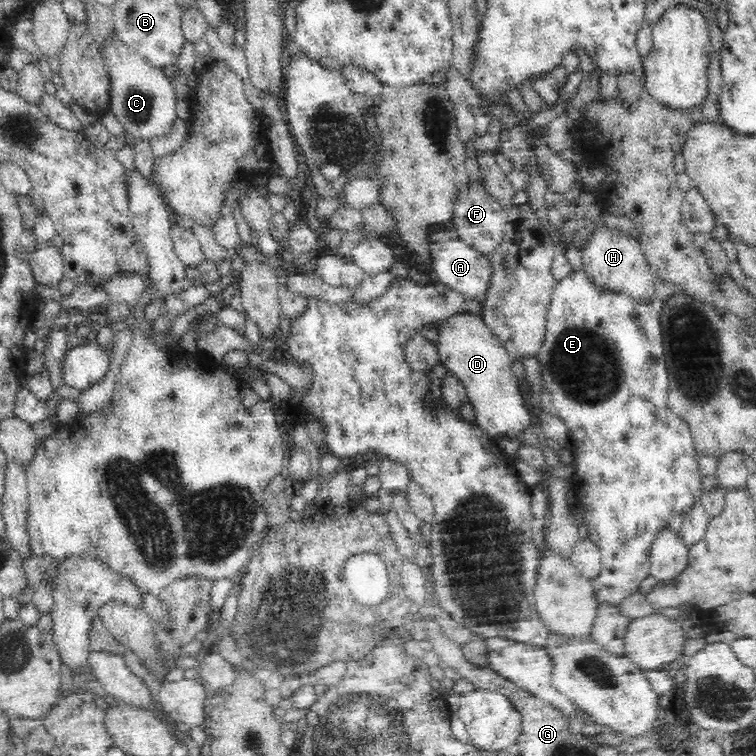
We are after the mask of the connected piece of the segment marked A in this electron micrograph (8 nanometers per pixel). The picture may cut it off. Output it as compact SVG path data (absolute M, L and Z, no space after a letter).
M450 229L448 234L446 232L436 232L433 240L433 245L430 246L430 253L432 253L431 266L440 283L449 286L459 296L468 301L478 301L478 304L484 304L493 280L493 266L489 257L480 256L474 248L467 246L457 236L454 229Z

